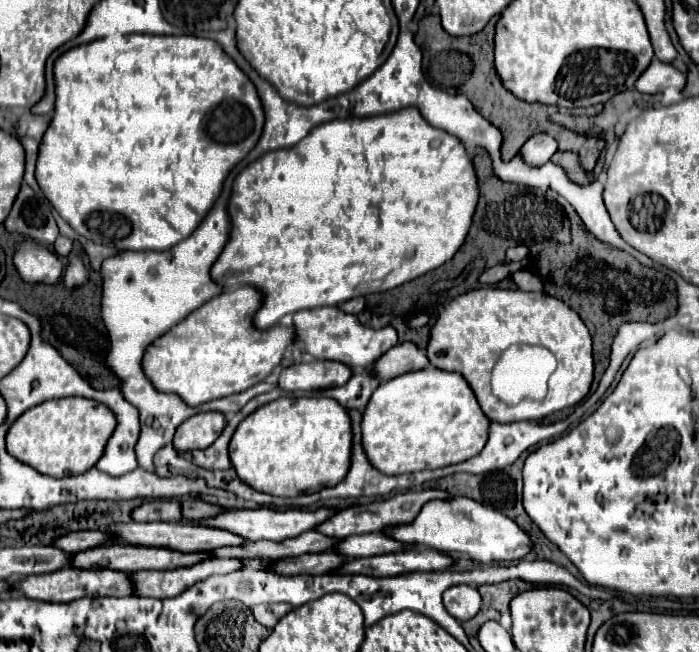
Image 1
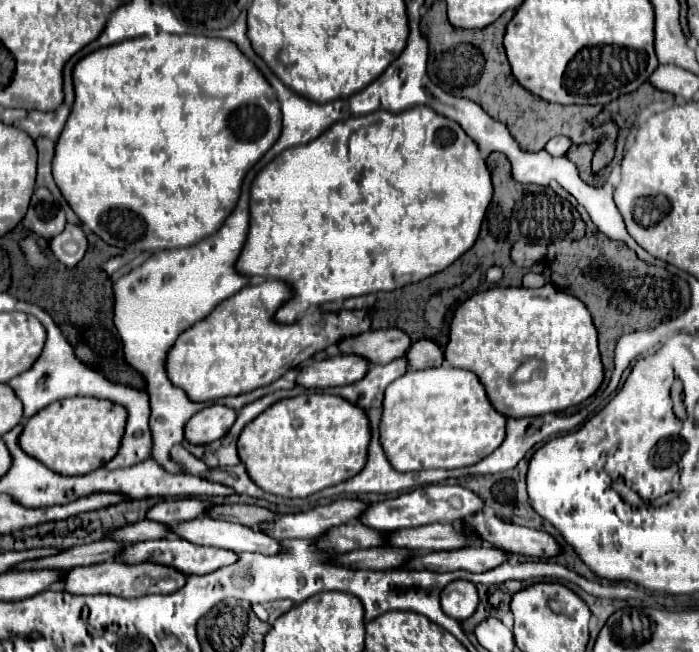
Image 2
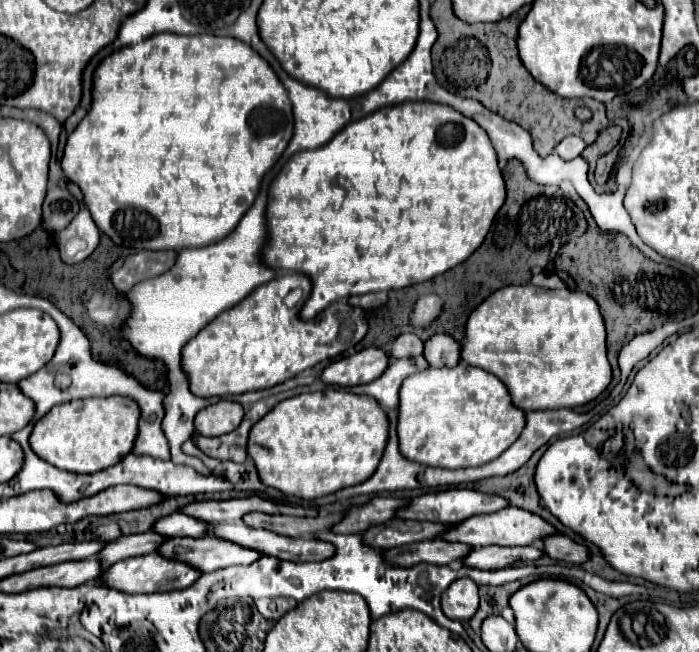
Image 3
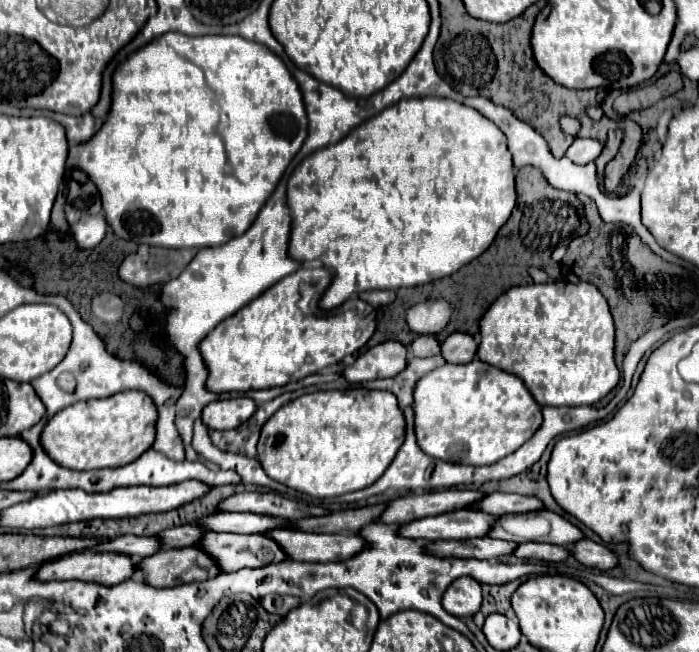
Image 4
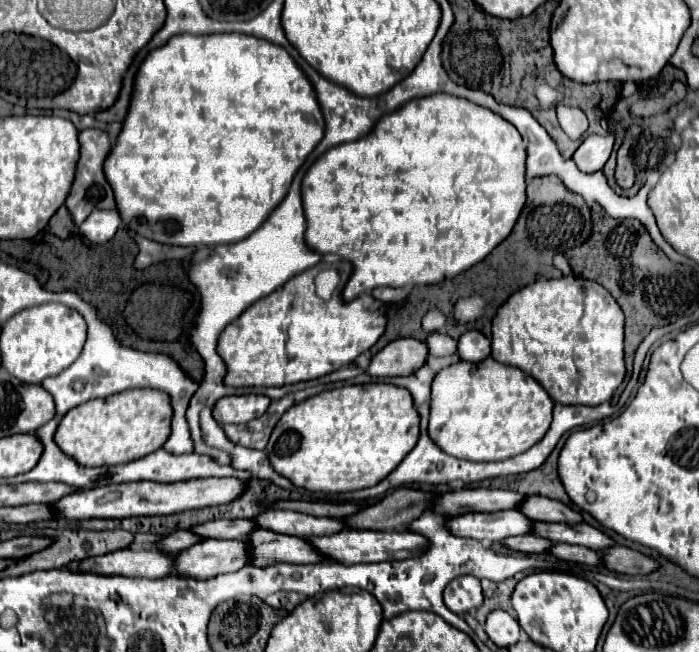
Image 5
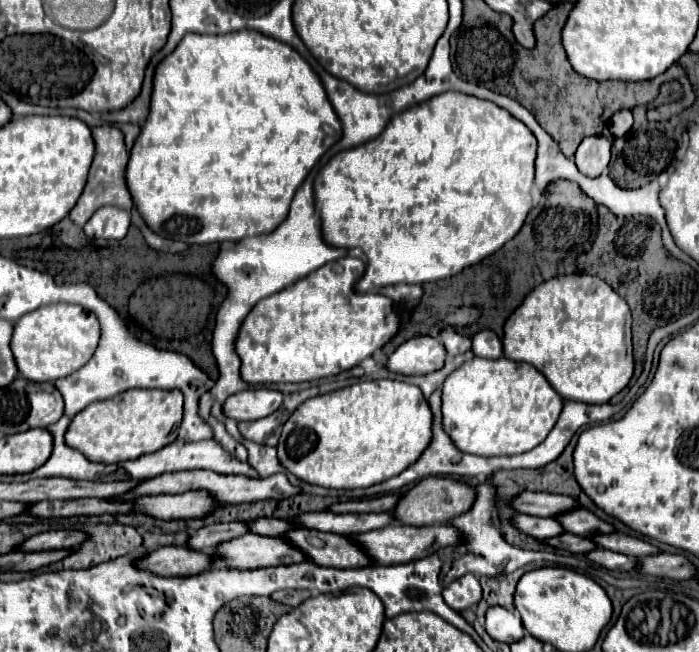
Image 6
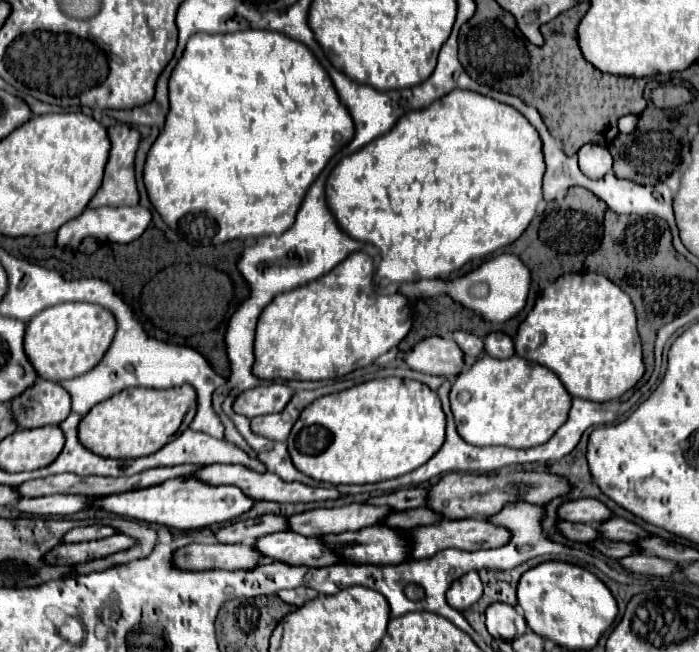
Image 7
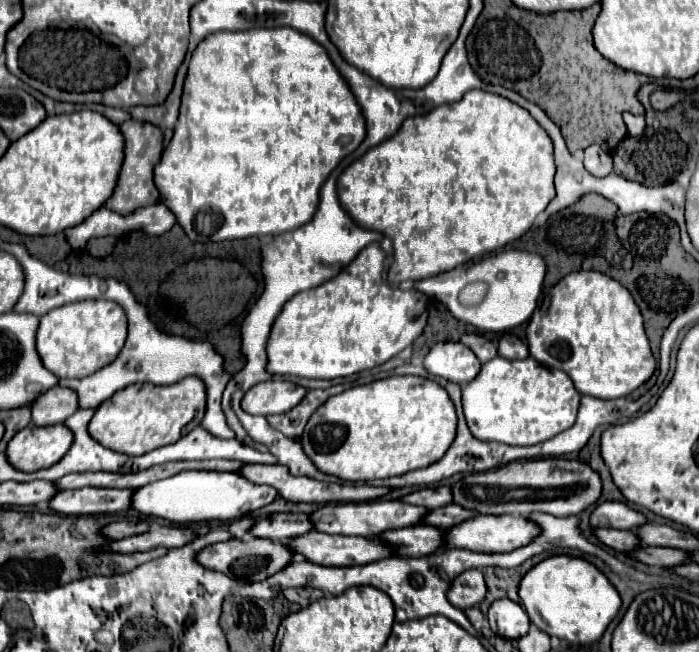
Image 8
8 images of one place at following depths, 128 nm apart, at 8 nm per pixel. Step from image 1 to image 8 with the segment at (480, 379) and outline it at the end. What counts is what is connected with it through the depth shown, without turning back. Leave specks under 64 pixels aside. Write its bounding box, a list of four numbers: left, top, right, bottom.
[526,270,656,398]

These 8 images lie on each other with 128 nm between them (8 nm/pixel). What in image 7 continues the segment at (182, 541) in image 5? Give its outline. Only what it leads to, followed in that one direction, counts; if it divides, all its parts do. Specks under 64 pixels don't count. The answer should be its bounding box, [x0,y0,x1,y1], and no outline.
[216,514,288,544]

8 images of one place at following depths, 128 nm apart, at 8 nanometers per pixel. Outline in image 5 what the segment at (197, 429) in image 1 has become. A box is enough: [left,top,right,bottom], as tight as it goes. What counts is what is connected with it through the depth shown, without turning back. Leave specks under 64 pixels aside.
[214,394,272,424]

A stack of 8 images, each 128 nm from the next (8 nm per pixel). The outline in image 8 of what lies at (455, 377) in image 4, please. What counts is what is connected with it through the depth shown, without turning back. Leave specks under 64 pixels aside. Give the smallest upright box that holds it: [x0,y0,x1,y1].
[462,356,580,446]

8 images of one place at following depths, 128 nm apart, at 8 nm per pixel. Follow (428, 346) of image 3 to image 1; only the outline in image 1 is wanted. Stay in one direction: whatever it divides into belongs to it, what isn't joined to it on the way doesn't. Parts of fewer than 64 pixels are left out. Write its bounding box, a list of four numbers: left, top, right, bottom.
[372,342,428,380]

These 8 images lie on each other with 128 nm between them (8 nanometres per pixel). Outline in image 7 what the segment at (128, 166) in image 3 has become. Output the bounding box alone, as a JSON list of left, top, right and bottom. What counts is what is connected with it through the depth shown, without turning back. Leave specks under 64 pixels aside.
[144,30,354,246]

